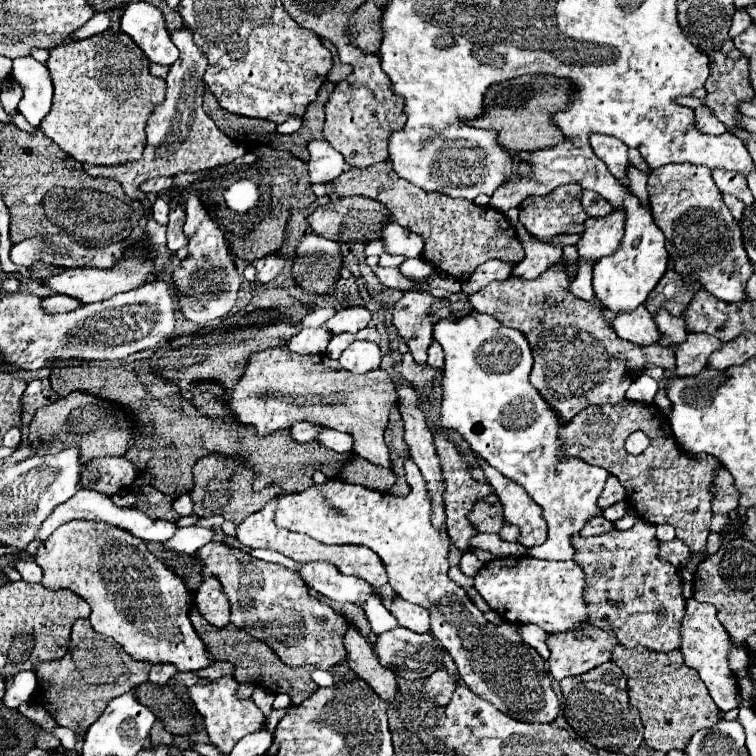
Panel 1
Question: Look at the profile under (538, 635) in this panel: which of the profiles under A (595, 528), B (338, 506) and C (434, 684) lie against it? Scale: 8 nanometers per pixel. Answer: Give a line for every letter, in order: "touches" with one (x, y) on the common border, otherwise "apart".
A: apart
B: touches (530, 644)
C: apart

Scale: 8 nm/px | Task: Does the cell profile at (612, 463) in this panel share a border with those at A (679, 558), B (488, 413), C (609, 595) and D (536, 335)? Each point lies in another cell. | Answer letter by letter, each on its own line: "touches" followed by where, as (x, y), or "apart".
A: touches (687, 546)
B: touches (578, 456)
C: touches (648, 521)
D: touches (596, 404)

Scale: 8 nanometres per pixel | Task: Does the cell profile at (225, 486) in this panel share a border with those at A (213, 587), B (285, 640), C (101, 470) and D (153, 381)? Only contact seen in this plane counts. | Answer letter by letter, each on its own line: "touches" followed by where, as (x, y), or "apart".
A: apart
B: apart
C: apart
D: touches (242, 461)

